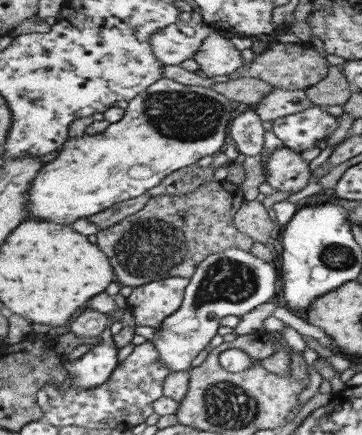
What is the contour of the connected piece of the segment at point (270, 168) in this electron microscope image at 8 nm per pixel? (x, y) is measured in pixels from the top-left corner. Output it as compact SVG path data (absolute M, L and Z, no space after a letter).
M280 147L273 152L268 152L266 158L266 184L269 184L273 191L286 192L287 196L298 193L306 186L310 172L308 171L308 163L300 157L300 153L293 151L288 147Z

